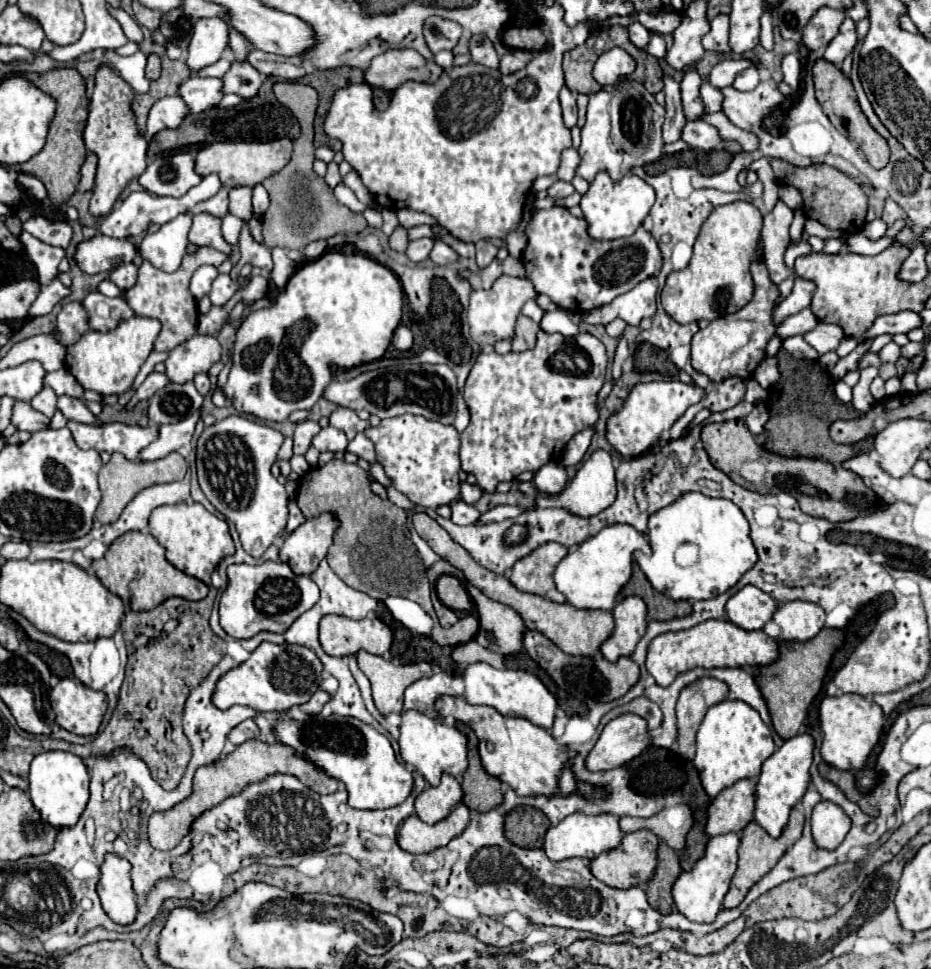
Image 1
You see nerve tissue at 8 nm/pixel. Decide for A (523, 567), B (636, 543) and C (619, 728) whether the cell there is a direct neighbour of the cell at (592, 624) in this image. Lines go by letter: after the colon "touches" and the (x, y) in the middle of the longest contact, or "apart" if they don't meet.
A: touches (532, 593)
B: touches (586, 608)
C: apart

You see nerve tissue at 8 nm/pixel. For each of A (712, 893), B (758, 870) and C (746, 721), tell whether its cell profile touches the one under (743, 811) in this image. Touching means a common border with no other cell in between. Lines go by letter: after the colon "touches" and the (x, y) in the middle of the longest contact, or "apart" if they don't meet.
A: touches (725, 833)
B: touches (744, 825)
C: touches (732, 783)

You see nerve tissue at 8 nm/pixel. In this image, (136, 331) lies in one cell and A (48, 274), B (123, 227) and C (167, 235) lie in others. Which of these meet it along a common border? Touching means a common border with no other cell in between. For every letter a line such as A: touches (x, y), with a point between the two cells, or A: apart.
A: apart
B: apart
C: apart

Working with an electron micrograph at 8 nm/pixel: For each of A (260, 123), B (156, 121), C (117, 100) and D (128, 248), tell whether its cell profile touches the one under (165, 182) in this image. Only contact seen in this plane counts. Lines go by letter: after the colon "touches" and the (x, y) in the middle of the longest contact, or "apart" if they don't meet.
A: touches (164, 153)
B: apart
C: touches (145, 169)
D: apart

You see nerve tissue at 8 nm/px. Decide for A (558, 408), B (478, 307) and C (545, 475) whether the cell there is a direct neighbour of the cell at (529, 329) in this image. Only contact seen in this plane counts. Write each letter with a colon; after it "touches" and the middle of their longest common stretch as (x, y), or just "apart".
A: touches (531, 348)
B: touches (515, 325)
C: apart

